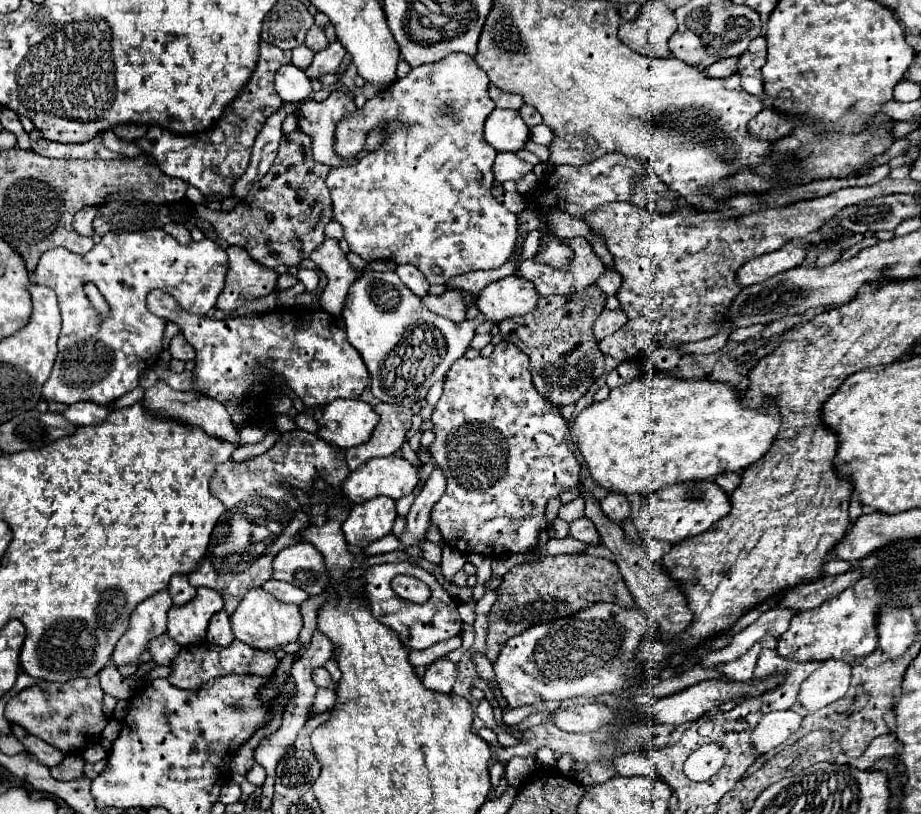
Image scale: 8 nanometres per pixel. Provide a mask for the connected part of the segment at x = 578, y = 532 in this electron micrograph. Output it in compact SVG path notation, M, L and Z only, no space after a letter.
M579 518L579 520L573 520L569 524L569 534L581 542L587 542L587 544L599 544L599 532L595 528L595 524L589 520L589 518Z

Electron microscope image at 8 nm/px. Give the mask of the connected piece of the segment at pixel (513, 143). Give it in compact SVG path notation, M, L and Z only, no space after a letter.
M495 108L485 120L485 140L493 144L495 150L519 152L529 138L529 128L519 112L509 108Z

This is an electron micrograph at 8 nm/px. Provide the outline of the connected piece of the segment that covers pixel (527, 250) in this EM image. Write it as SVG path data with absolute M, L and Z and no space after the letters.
M539 229L534 230L527 236L524 245L521 260L531 258L538 250L541 231Z

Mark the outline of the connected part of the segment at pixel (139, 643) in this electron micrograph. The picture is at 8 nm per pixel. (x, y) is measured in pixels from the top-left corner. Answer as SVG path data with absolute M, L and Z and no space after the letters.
M161 590L147 600L143 600L131 614L131 624L127 632L119 638L117 648L111 656L111 660L117 666L135 664L145 652L147 642L151 638L157 638L165 634L167 626L167 610L173 606L173 600L169 596L169 590Z

